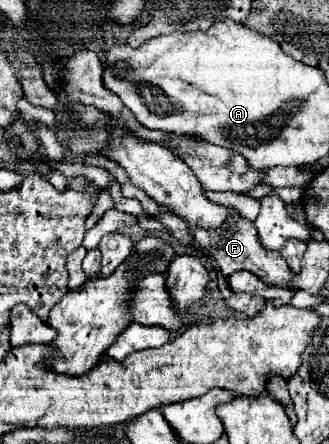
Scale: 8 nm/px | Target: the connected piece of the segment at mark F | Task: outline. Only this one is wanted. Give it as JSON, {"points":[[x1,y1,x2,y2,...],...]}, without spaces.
{"points":[[232,216,230,224,224,224,224,228,218,230,204,230,204,228,192,228,192,236,196,238,196,242,208,250,208,256,212,256,220,268,222,274,230,276,234,272,240,270,248,270,252,274,256,274,260,280,264,280,266,284,274,284,280,288,288,288,294,280,294,272,288,268,288,264,284,262,284,258,278,252,264,252,264,248,260,248,258,240,256,240,256,228,254,222,246,220,244,216]]}

